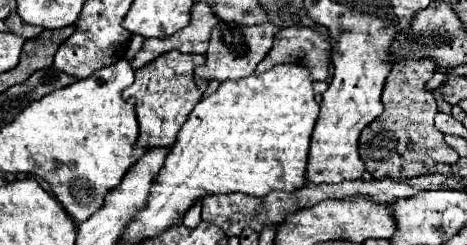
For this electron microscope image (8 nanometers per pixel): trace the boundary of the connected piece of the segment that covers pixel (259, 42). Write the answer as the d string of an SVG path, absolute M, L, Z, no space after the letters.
M221 21L219 25L213 27L211 37L209 37L209 49L205 53L205 63L197 69L195 77L197 79L217 79L217 81L227 81L227 79L241 79L249 77L255 73L257 63L269 53L273 39L277 35L279 27L273 25L271 21L261 23L261 25L237 25L237 23L227 23Z

